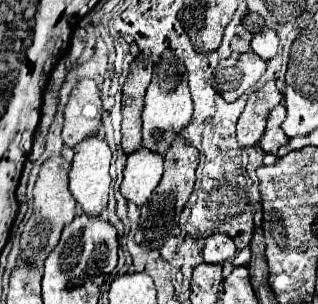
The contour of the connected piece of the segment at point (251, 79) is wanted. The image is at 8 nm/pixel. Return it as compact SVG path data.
M246 52L238 58L220 60L212 84L224 100L238 100L248 88L252 88L262 78L264 70L266 62L258 60L254 52Z

